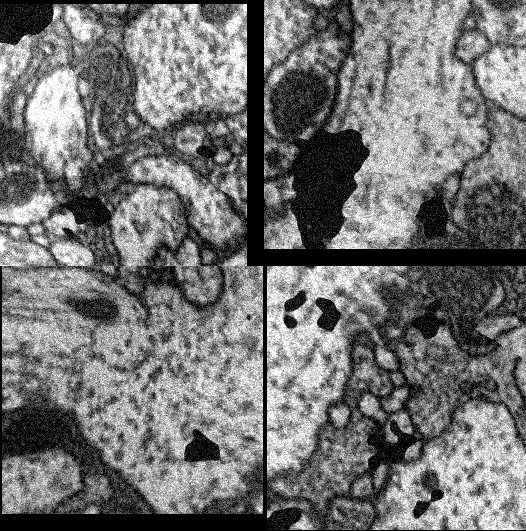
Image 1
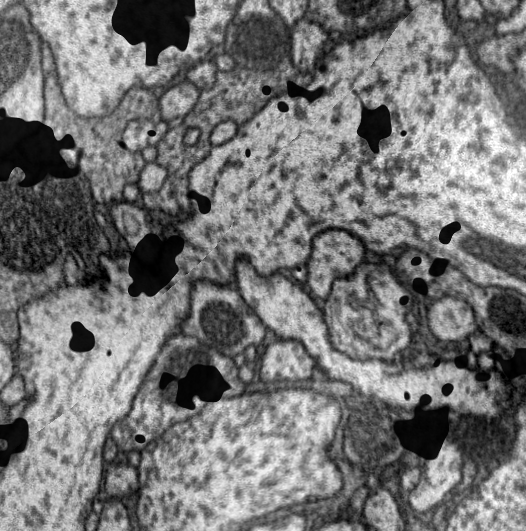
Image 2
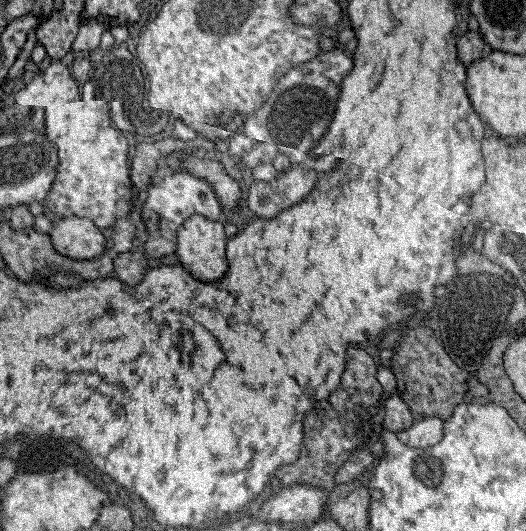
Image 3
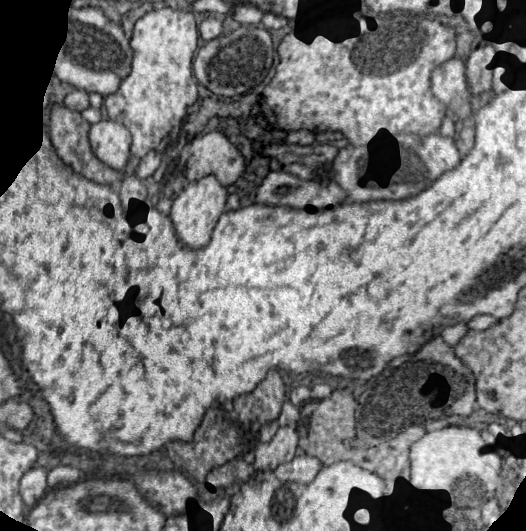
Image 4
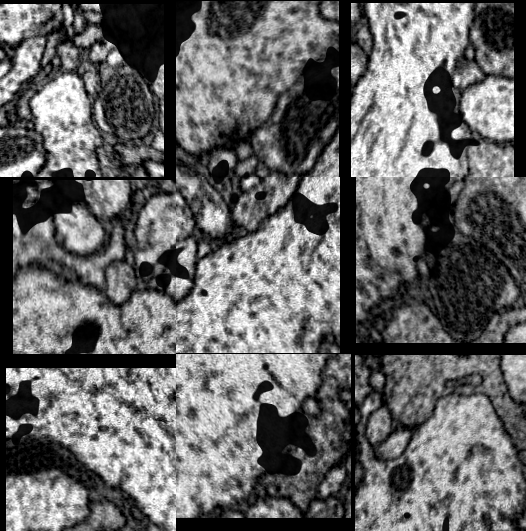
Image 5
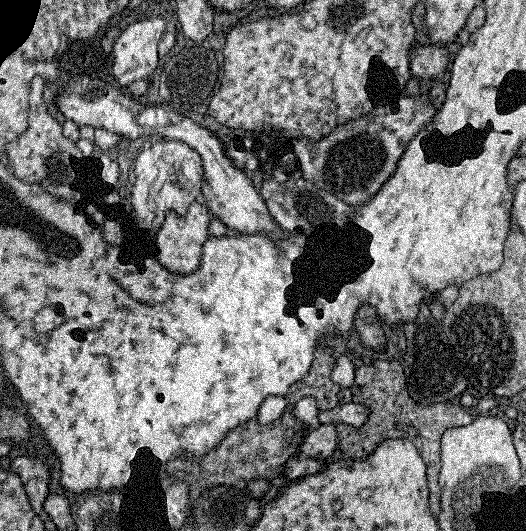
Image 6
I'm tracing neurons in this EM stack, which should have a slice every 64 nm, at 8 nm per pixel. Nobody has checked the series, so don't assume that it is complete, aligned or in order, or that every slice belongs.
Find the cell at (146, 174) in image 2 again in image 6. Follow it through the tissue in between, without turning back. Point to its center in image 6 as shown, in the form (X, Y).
(344, 373)

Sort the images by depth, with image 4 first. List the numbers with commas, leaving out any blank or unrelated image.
4, 3, 5, 1, 6, 2

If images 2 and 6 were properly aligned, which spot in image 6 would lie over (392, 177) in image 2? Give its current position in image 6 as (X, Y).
(118, 325)

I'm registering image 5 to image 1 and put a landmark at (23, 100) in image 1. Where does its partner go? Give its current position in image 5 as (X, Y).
(33, 93)

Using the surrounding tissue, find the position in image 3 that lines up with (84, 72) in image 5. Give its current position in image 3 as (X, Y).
(74, 58)

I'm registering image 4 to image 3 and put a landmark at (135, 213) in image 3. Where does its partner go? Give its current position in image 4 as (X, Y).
(166, 151)

